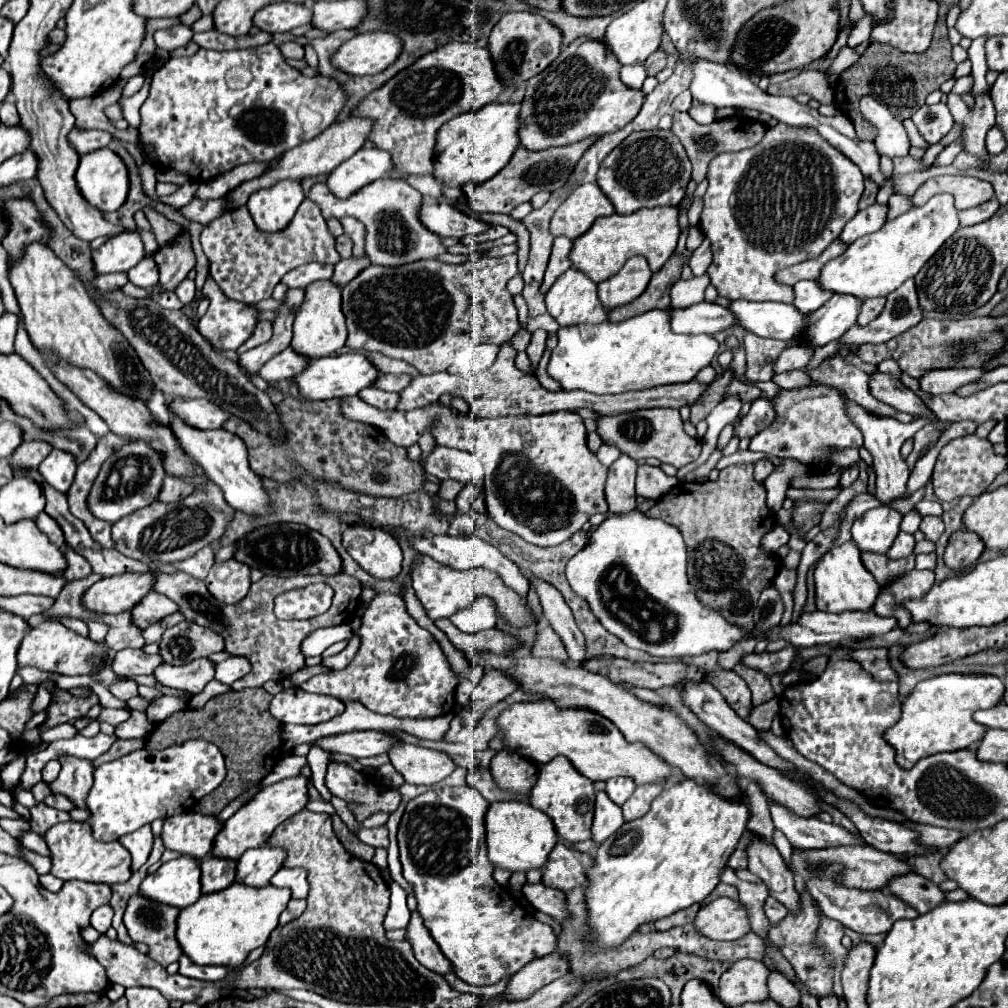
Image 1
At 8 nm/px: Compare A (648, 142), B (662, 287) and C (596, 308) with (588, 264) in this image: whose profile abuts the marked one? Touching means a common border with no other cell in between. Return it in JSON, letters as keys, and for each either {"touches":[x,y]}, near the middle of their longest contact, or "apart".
{"A":{"touches":[645,207]},"B":{"touches":[664,264]},"C":{"touches":[585,274]}}

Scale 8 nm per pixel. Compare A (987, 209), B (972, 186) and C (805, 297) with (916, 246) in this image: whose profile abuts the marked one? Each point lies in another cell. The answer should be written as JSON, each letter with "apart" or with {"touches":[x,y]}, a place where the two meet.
{"A":{"touches":[959,219]},"B":{"touches":[939,193]},"C":{"touches":[823,287]}}

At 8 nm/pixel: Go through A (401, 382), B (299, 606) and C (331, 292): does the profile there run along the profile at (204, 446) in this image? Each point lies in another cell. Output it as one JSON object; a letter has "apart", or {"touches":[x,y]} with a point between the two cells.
{"A":"apart","B":"apart","C":"apart"}

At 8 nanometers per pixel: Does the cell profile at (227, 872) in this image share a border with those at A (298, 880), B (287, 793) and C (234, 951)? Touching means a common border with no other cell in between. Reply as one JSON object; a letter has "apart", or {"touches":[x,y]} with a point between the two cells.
{"A":"apart","B":{"touches":[223,857]},"C":{"touches":[220,890]}}

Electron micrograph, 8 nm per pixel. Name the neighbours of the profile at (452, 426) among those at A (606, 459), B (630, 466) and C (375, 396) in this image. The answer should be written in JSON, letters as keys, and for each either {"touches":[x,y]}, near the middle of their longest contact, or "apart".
{"A":{"touches":[600,461]},"B":{"touches":[604,491]},"C":{"touches":[374,405]}}

